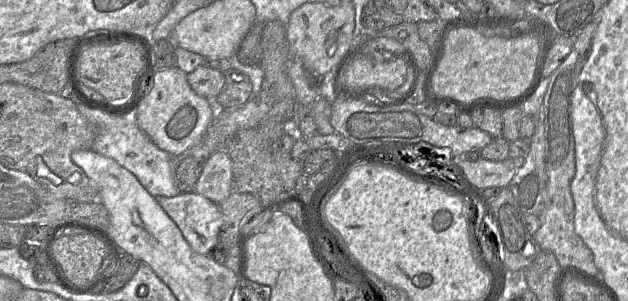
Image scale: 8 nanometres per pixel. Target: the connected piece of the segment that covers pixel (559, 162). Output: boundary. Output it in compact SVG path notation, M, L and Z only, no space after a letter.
M573 49L557 69L548 76L549 84L538 112L538 119L544 128L544 164L547 173L545 208L540 215L537 215L540 219L540 228L533 236L542 251L552 253L560 266L572 264L591 274L600 274L591 250L575 232L575 208L570 190L576 170L575 141L572 129L573 91L588 57L589 52L578 52Z

